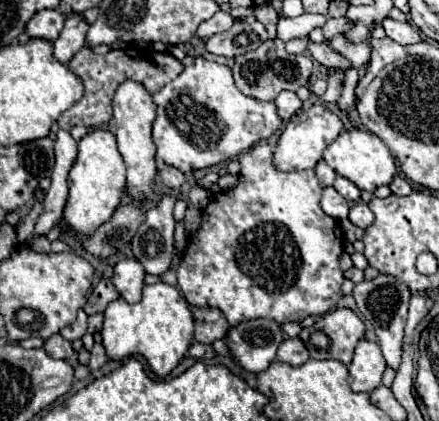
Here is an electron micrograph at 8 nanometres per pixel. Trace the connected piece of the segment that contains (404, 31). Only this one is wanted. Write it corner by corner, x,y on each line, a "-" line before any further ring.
385,18
385,20
383,20
383,28
385,28
385,34
387,34
391,40
395,40
397,44
403,44
403,46
407,46
407,44
417,44
417,42
421,40
419,28
413,26
413,24
409,24
409,22
401,24
401,22
395,22
395,20
391,20
391,18

